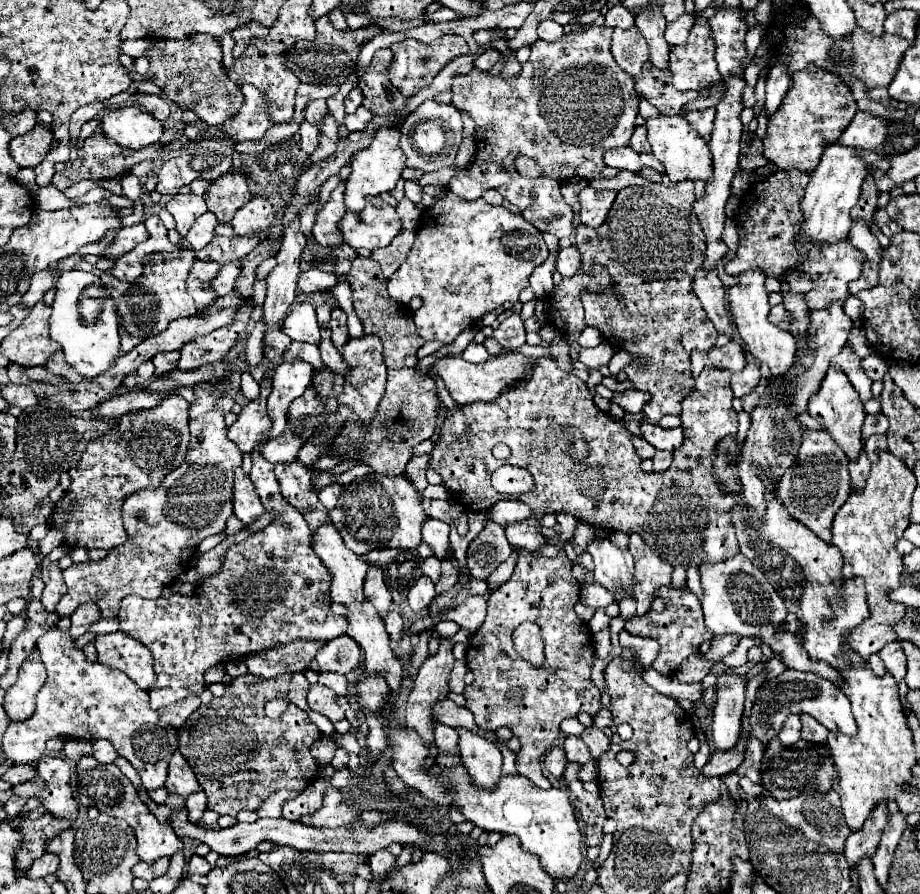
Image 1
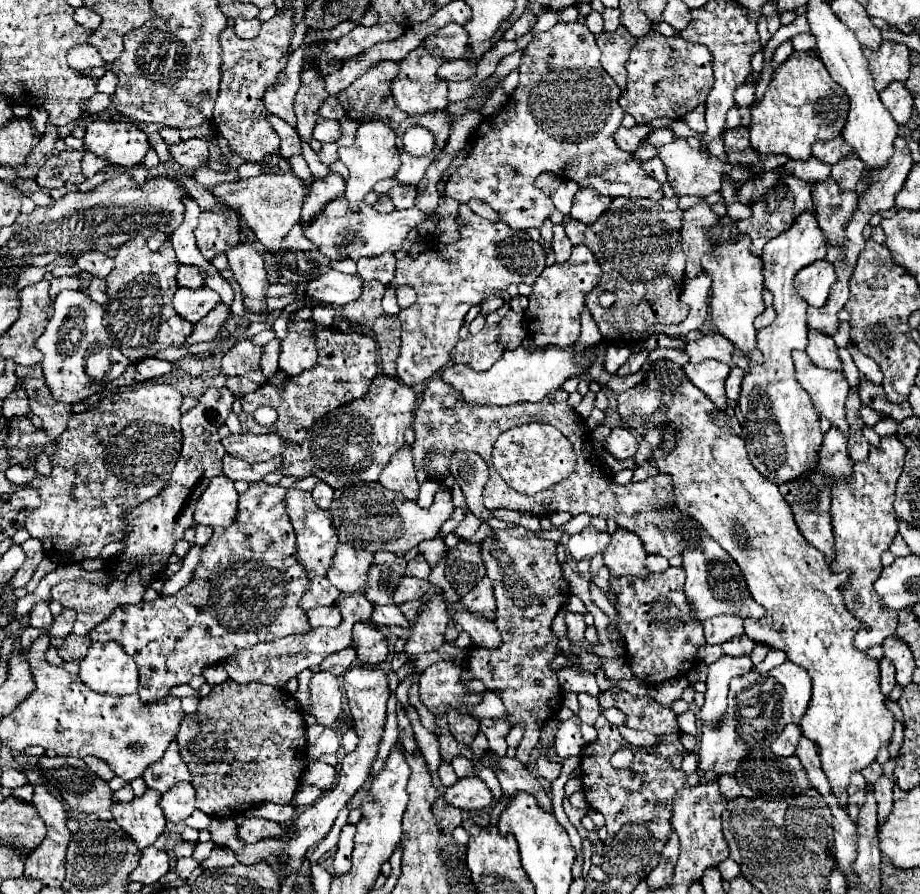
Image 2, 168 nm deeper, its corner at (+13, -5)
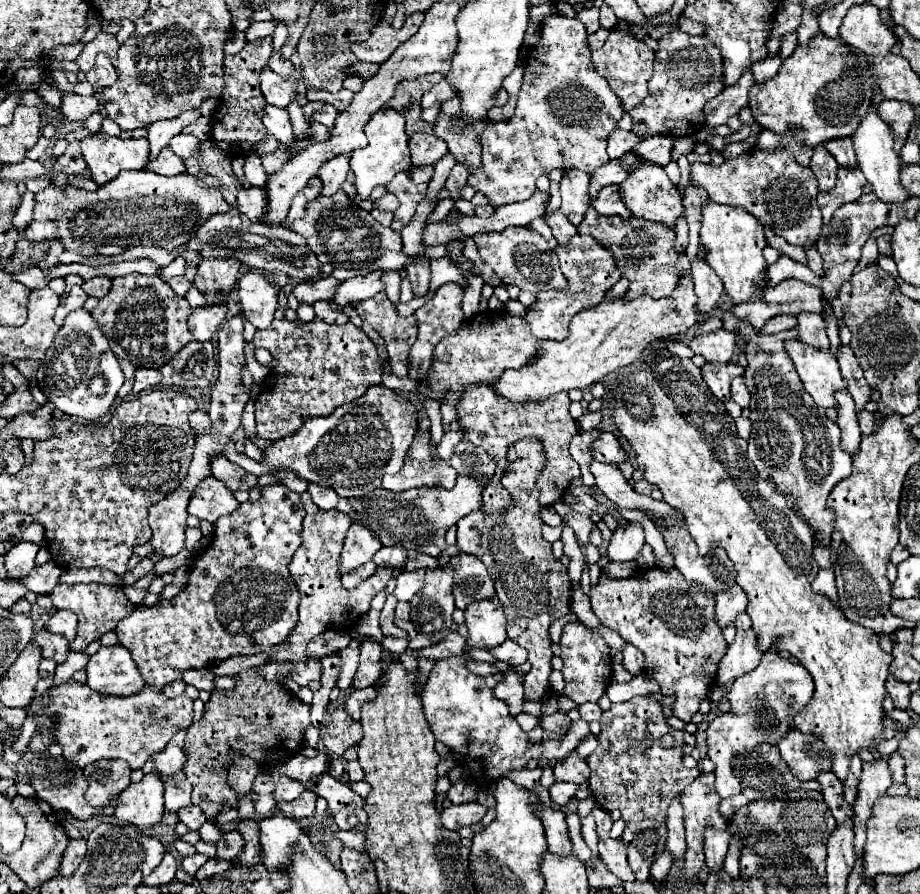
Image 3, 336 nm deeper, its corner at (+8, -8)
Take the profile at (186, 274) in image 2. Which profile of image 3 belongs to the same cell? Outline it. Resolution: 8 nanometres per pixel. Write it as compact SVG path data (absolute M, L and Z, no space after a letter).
M172 277L170 281L166 281L172 289L174 289L174 293L176 295L180 295L180 297L184 297L186 295L186 291L192 287L192 283L188 283L188 279L184 279L184 277Z

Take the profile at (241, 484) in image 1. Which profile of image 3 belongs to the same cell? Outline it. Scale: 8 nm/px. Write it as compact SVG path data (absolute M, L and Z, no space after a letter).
M206 477L194 489L192 499L188 503L188 513L196 515L198 519L206 519L206 521L214 523L218 517L236 511L238 505L240 503L224 487L224 483L220 483L218 479Z

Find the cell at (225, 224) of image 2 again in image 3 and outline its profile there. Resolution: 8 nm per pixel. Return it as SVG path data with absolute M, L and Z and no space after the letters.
M204 259L198 265L198 273L194 279L196 289L206 297L204 305L220 305L224 297L236 289L240 271L242 265L236 263L236 259Z

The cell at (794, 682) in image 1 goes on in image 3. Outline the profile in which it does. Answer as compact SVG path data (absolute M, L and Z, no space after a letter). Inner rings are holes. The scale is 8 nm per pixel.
M772 645L768 651L762 653L760 665L742 677L738 677L726 695L726 699L732 705L730 713L718 715L708 725L708 755L716 763L716 791L722 799L738 795L742 791L740 781L732 775L732 759L736 751L752 749L760 743L772 743L780 737L784 737L790 731L794 715L808 705L808 699L812 699L814 683L808 671L804 667L790 663L788 659L778 655L778 649ZM790 699L796 699L794 705L790 705Z

